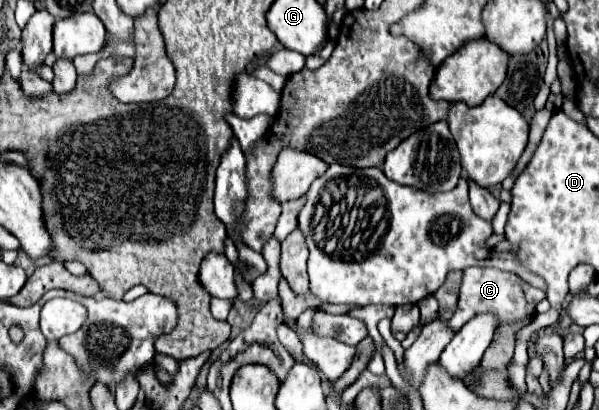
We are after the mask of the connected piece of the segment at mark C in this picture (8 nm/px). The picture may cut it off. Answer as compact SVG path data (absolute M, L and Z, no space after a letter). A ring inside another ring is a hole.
M466 267L462 271L462 285L460 285L460 301L454 317L448 321L448 325L458 331L466 321L470 321L476 313L482 311L494 311L498 315L498 321L516 321L524 319L528 315L536 313L536 303L542 301L546 295L544 291L534 289L524 279L520 279L516 273L492 269L492 267Z

